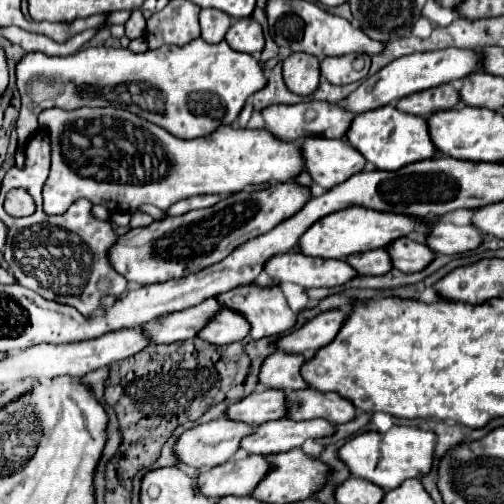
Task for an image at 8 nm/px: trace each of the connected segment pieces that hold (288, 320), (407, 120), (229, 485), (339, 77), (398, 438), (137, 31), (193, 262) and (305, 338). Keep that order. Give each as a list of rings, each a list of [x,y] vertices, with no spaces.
[[[246,284],[246,286],[238,286],[236,290],[228,290],[224,294],[220,294],[216,298],[220,302],[220,306],[230,308],[230,310],[238,310],[250,324],[250,336],[254,340],[264,338],[264,336],[280,336],[286,330],[290,330],[296,324],[296,314],[290,310],[286,296],[282,294],[278,284],[268,284],[268,286],[258,286],[258,284]]]
[[[390,104],[354,116],[346,132],[346,140],[366,158],[366,162],[374,164],[374,168],[378,170],[398,170],[408,162],[416,162],[418,158],[430,158],[432,154],[436,154],[436,148],[428,138],[426,120],[414,114],[400,112]]]
[[[262,456],[232,458],[216,468],[198,474],[198,490],[206,498],[220,496],[248,496],[256,482],[268,472],[268,462]]]
[[[358,54],[324,58],[320,62],[320,72],[330,84],[350,84],[350,82],[356,82],[356,80],[362,80],[370,70],[370,56],[362,54],[362,58],[364,58],[364,68],[362,70],[354,68],[356,58],[358,58]]]
[[[392,426],[388,432],[362,432],[350,438],[340,450],[338,458],[348,466],[352,476],[364,478],[382,486],[384,492],[400,486],[406,478],[422,478],[430,472],[432,456],[434,456],[436,434],[430,430],[420,430],[414,426]]]
[[[136,10],[136,12],[132,12],[130,20],[128,20],[124,26],[126,26],[126,36],[128,36],[130,40],[140,38],[140,36],[144,34],[144,28],[146,28],[146,18],[142,16],[140,10]]]
[[[294,180],[280,182],[256,192],[238,192],[216,206],[204,210],[192,210],[184,216],[156,220],[146,228],[132,228],[118,236],[114,246],[108,250],[108,260],[112,268],[122,274],[128,282],[136,284],[156,284],[172,278],[182,278],[204,270],[220,260],[224,260],[236,246],[248,238],[256,238],[284,218],[290,218],[312,198],[308,186]]]
[[[340,310],[322,312],[316,318],[312,318],[310,322],[306,322],[302,328],[280,336],[276,340],[276,348],[288,354],[302,354],[304,358],[308,358],[316,350],[332,342],[332,338],[338,334],[344,322],[344,316],[346,314]]]

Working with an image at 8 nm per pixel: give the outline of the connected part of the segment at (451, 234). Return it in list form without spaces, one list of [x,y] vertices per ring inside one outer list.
[[[436,222],[432,224],[426,246],[436,254],[462,254],[478,248],[480,230],[474,226],[456,226],[452,222]]]

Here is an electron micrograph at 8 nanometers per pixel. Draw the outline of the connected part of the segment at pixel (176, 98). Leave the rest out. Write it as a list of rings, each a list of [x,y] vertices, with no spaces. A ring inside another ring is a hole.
[[[202,38],[186,46],[162,46],[142,54],[104,46],[84,48],[72,56],[28,52],[16,64],[16,78],[24,98],[24,128],[16,128],[20,146],[26,146],[28,138],[38,132],[38,114],[42,110],[76,110],[84,106],[124,108],[152,124],[160,124],[176,138],[200,138],[222,124],[232,124],[246,98],[266,82],[254,56],[232,50],[228,42],[208,44]]]

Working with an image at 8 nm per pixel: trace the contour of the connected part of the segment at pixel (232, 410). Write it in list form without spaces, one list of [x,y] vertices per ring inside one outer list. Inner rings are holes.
[[[254,390],[250,396],[232,404],[224,416],[252,428],[268,420],[278,420],[284,416],[284,390]]]

